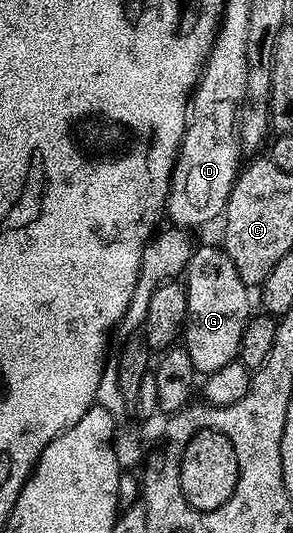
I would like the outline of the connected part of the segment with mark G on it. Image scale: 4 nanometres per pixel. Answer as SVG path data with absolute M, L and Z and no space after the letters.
M215 245L215 247L201 247L196 246L192 253L192 259L187 265L185 272L185 290L187 292L187 322L183 324L183 334L181 336L181 346L183 346L189 353L189 361L193 361L196 372L200 376L206 377L213 374L215 370L219 370L229 365L231 362L238 360L239 350L241 349L241 333L245 333L245 325L251 320L253 314L253 308L251 308L251 299L253 303L253 295L249 292L248 284L241 281L241 273L237 273L237 265L233 265L233 261L227 256L226 251L223 250L222 246Z

